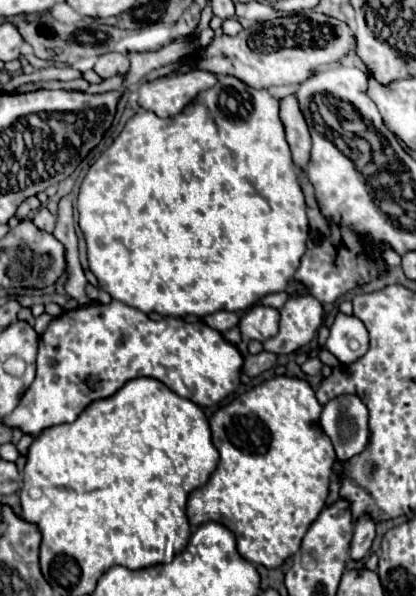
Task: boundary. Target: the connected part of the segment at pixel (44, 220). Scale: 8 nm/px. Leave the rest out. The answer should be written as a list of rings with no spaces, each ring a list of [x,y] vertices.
[[[39,208],[35,212],[35,216],[33,216],[33,222],[37,224],[37,228],[47,230],[47,232],[53,232],[53,228],[55,228],[55,214],[49,212],[47,208]]]

